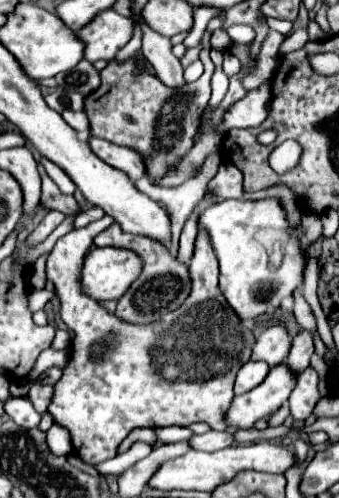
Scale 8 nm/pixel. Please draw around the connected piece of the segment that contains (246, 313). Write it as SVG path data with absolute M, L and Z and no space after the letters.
M276 198L268 200L224 200L208 206L198 216L198 228L204 230L210 238L210 244L216 252L216 258L220 262L220 290L232 310L238 314L240 320L254 320L262 314L272 314L282 298L286 294L292 294L302 284L302 272L304 272L304 232L298 228L296 232L288 230L286 210Z

